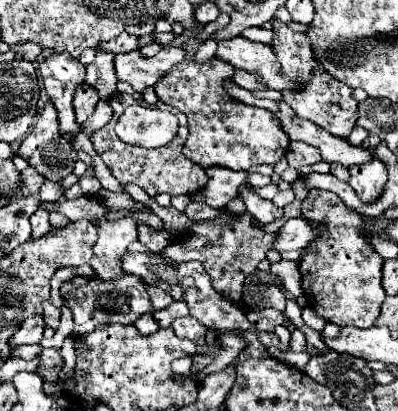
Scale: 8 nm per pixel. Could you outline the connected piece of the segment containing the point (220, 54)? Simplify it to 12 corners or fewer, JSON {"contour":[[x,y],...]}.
{"contour":[[218,40],[216,58],[258,72],[270,90],[288,90],[268,44]]}

